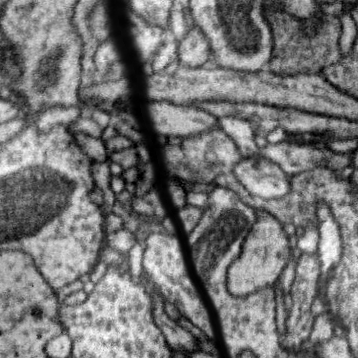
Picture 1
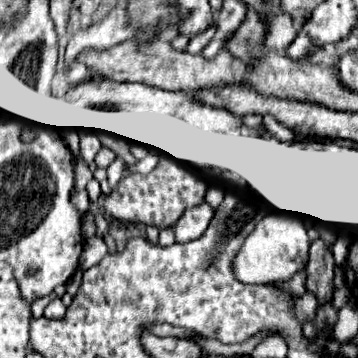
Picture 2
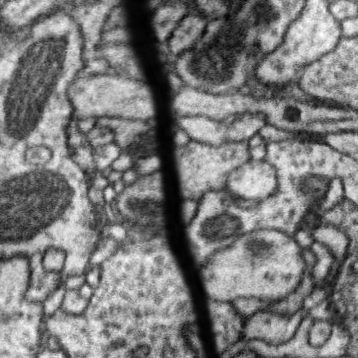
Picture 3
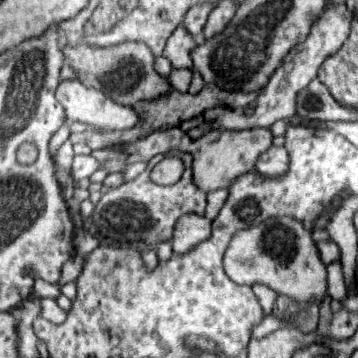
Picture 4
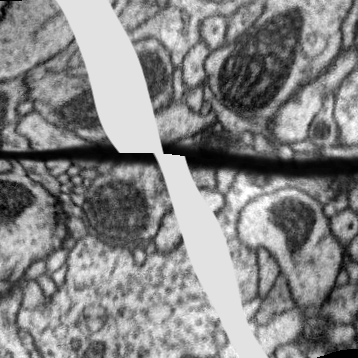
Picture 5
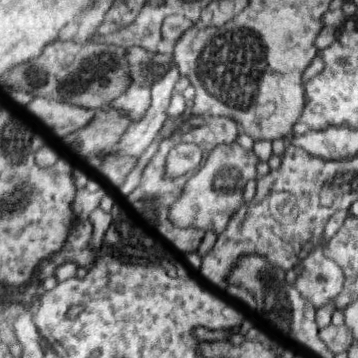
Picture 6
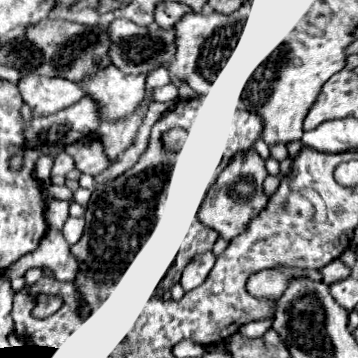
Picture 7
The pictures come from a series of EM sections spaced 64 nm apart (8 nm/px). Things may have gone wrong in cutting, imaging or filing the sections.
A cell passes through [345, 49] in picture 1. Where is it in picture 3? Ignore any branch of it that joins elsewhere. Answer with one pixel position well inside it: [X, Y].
[352, 27]

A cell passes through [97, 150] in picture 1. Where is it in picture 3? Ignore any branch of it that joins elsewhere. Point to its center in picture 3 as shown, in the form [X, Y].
[77, 140]

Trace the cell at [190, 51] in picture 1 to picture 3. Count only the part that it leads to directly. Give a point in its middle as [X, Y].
[191, 30]

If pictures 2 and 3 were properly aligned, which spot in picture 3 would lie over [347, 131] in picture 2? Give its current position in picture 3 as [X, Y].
[324, 128]

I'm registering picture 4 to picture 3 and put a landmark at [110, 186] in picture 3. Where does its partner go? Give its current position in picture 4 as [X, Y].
[90, 194]

